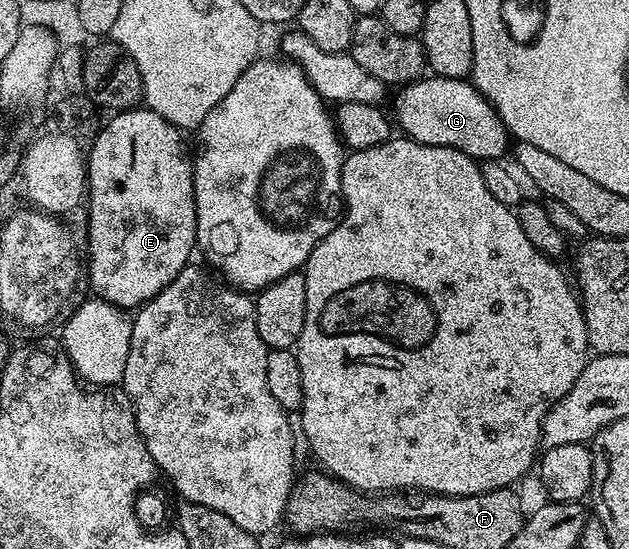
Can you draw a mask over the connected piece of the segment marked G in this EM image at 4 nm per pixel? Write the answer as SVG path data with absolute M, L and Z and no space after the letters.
M424 76L419 79L417 82L411 82L409 85L402 87L401 92L396 93L399 94L395 98L395 114L393 113L393 122L396 127L403 126L402 133L406 135L408 138L412 138L415 142L420 142L421 144L429 144L430 146L448 146L449 148L453 148L454 150L460 150L462 154L467 154L470 158L476 160L499 160L504 156L503 153L508 153L509 150L509 135L507 132L507 128L503 121L501 120L501 116L497 113L494 108L489 104L489 100L483 95L483 93L478 90L474 84L470 81L464 80L462 78L440 78L438 76Z

